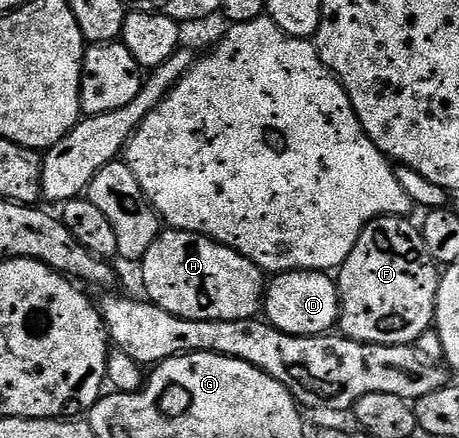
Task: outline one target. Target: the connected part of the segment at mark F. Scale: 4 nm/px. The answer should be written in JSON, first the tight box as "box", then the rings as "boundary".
{"box":[338,216,441,346],"boundary":[[[404,216],[375,218],[358,236],[354,252],[350,252],[350,256],[346,256],[346,260],[341,264],[338,271],[338,330],[343,337],[379,346],[411,346],[433,325],[441,271],[430,252],[426,252],[426,244],[420,235],[420,226],[408,221],[412,220]]]}

